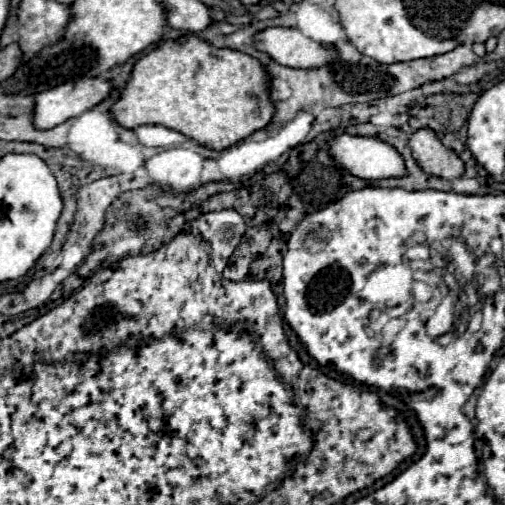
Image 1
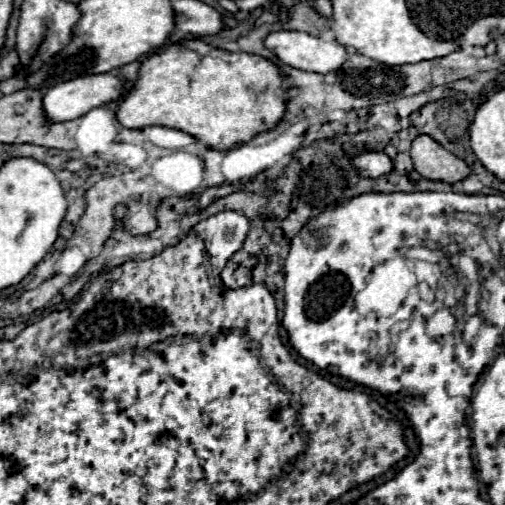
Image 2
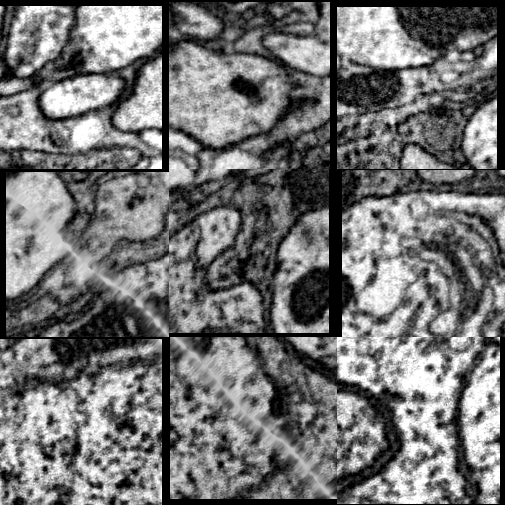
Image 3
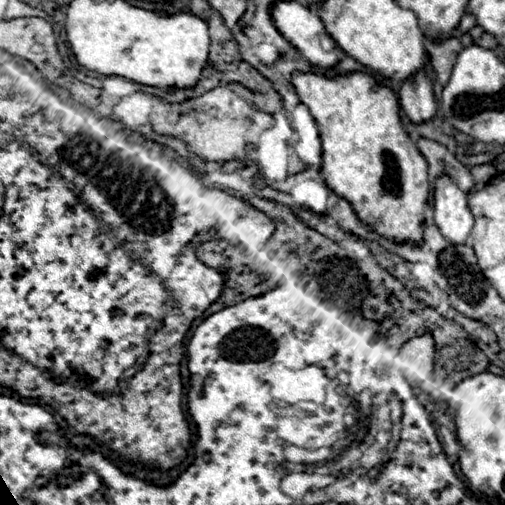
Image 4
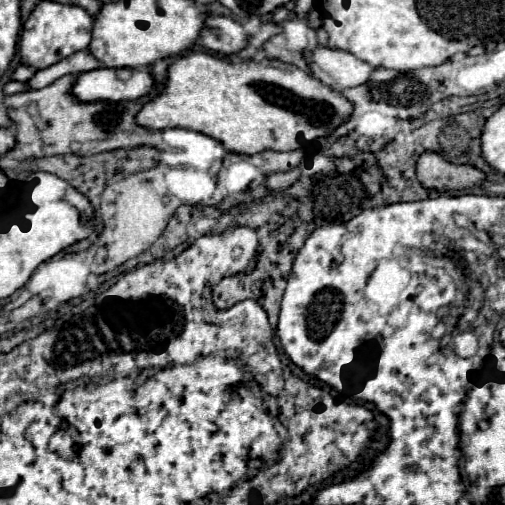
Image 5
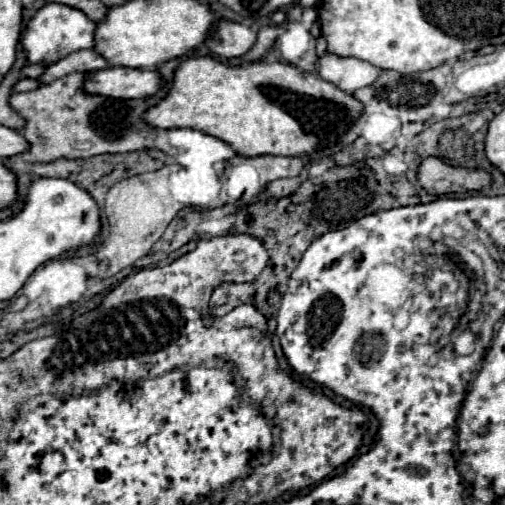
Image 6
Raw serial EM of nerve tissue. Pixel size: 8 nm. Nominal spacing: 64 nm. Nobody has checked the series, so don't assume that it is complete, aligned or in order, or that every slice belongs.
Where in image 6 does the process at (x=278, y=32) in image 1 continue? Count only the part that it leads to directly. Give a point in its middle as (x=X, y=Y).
(x=349, y=75)

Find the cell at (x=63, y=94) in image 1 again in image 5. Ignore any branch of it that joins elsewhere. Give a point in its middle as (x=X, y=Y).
(x=98, y=85)

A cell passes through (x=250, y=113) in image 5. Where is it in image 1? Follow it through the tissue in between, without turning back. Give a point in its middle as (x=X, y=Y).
(x=216, y=96)

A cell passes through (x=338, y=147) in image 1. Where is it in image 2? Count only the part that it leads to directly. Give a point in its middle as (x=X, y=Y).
(x=371, y=163)

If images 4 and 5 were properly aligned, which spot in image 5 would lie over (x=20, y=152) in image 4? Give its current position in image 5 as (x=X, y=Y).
(x=39, y=396)

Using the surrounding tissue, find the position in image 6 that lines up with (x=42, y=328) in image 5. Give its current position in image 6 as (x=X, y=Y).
(x=42, y=328)

